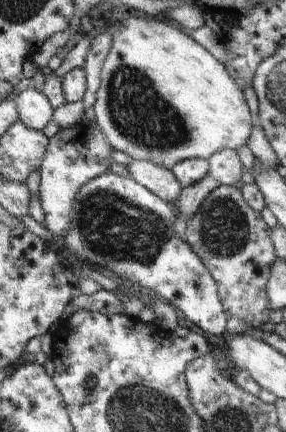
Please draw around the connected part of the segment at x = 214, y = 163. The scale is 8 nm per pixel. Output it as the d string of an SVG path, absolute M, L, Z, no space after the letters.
M220 149L213 152L208 158L207 173L219 182L220 185L238 186L242 165L238 155L232 149Z

